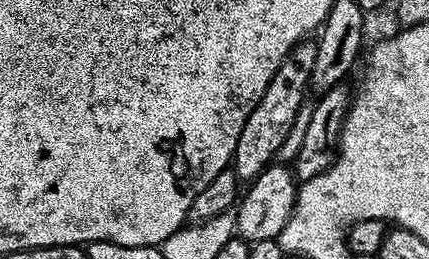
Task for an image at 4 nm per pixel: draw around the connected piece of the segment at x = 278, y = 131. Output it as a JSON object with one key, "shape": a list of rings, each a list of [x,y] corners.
{"shape":[[[311,39],[298,41],[289,51],[289,55],[285,55],[285,59],[281,59],[281,67],[277,67],[277,75],[273,75],[273,79],[269,79],[269,83],[265,87],[265,95],[261,95],[261,99],[257,103],[257,107],[253,107],[245,127],[241,127],[241,135],[237,139],[233,158],[235,175],[240,182],[254,181],[261,170],[274,162],[277,149],[289,135],[290,125],[297,118],[297,111],[300,110],[301,103],[308,100],[313,63],[316,59],[317,47],[315,41]]]}

